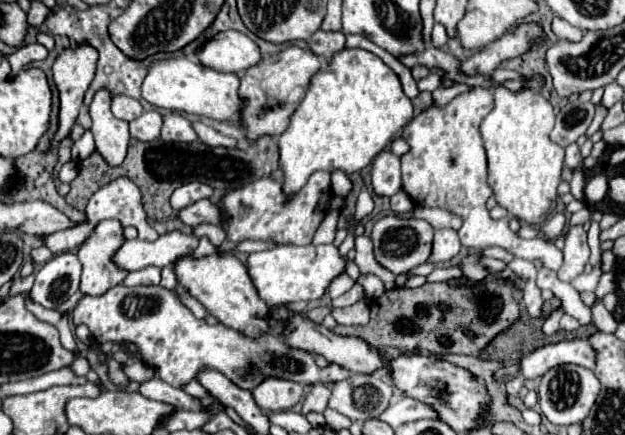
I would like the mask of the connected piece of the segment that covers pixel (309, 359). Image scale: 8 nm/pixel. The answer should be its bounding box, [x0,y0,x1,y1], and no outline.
[71,284,351,390]

